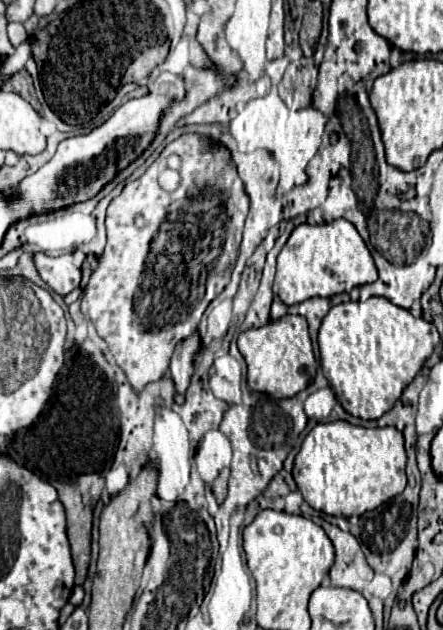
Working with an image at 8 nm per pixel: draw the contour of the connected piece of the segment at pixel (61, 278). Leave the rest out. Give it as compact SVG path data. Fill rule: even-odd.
M35 253L35 265L39 269L41 279L59 295L67 295L69 291L79 287L81 269L73 265L73 255L49 257L45 253Z

